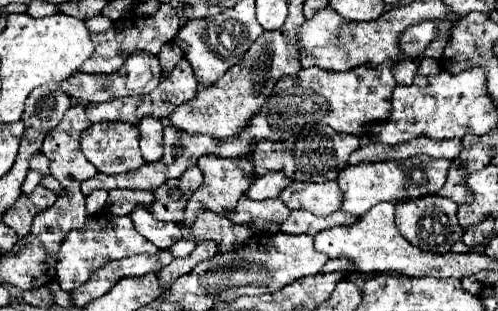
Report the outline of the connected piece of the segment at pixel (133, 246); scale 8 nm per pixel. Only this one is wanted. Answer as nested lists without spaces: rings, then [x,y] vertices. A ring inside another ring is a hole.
[[[108,210],[96,212],[94,216],[88,216],[84,228],[76,228],[68,232],[64,238],[64,244],[58,252],[58,264],[56,264],[56,280],[60,282],[62,290],[74,290],[80,284],[84,284],[94,268],[104,264],[104,260],[118,260],[126,256],[136,254],[154,254],[158,248],[146,240],[142,234],[136,232],[130,216],[114,216]]]

